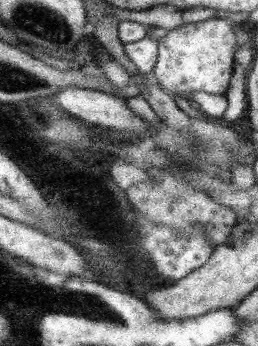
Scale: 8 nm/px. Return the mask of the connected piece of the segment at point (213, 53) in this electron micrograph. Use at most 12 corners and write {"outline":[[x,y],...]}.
{"outline":[[210,18],[167,30],[153,73],[164,91],[222,95],[236,31]]}

